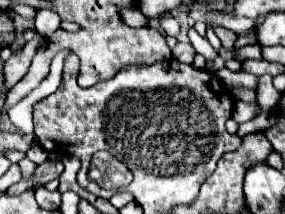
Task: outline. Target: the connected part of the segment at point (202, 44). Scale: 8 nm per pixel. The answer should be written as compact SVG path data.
M190 27L190 33L188 33L188 35L190 35L190 43L196 47L198 53L202 53L206 59L214 59L214 57L216 57L216 51L214 51L212 45L208 43L208 39L200 37L194 27Z

